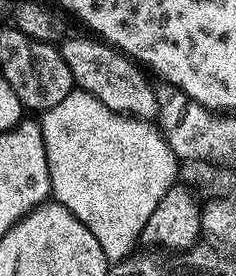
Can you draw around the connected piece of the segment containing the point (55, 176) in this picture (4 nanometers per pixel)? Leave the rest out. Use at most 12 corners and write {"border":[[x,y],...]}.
{"border":[[74,91],[43,110],[51,196],[177,184],[151,120]]}

